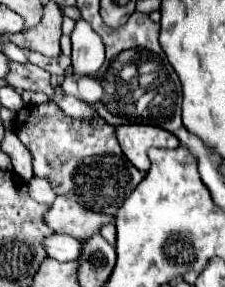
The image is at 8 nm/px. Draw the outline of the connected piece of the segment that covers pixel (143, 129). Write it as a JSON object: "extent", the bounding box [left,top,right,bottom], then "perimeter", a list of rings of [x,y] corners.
{"extent":[116,124,180,172],"perimeter":[[[148,124],[118,126],[116,138],[118,138],[118,144],[120,144],[124,156],[140,172],[146,172],[150,168],[150,160],[148,160],[150,148],[178,148],[180,146],[176,136],[172,136],[170,132],[166,132],[158,126],[148,126]]]}

